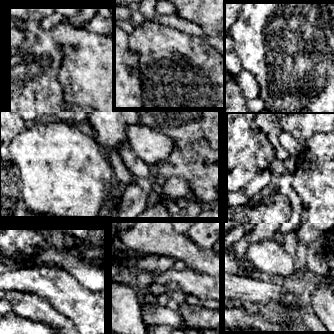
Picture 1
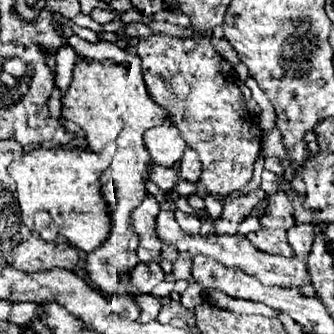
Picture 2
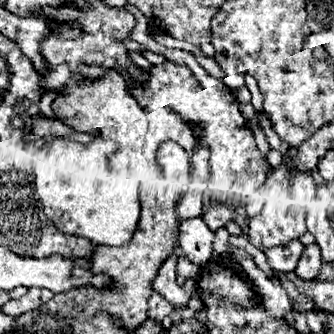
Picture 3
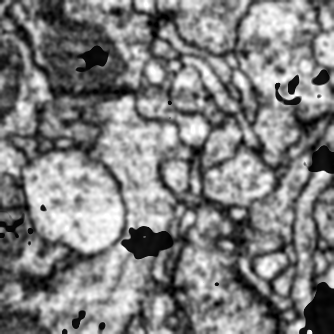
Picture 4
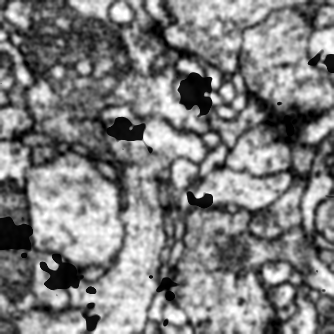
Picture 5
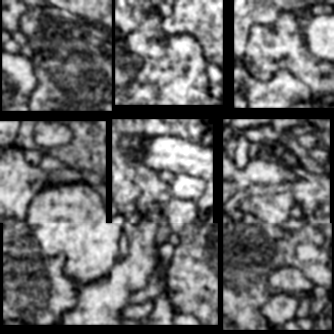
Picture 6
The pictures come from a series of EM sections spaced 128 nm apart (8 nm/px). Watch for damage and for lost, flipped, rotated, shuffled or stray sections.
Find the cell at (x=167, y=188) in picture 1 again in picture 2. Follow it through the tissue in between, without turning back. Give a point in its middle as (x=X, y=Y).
(x=191, y=166)

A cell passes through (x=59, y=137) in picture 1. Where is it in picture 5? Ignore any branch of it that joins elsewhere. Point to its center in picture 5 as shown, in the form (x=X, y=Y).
(x=74, y=211)

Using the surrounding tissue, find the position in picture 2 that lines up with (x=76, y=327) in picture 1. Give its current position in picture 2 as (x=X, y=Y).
(x=82, y=331)

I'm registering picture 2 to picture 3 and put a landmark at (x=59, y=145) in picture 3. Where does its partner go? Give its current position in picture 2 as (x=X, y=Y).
(x=53, y=159)

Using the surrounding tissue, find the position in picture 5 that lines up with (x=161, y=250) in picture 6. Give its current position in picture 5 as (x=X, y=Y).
(x=159, y=254)

